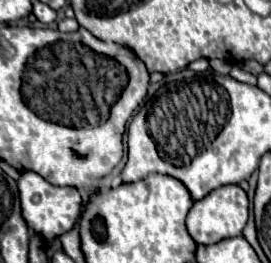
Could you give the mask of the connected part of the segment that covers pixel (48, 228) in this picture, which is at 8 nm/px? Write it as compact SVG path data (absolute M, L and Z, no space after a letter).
M25 171L21 179L17 181L19 185L19 199L21 199L21 209L23 209L23 219L27 221L29 229L33 233L45 233L45 243L49 245L55 237L61 233L69 231L81 211L81 195L77 189L57 189L55 185L49 185L41 175L33 171Z

